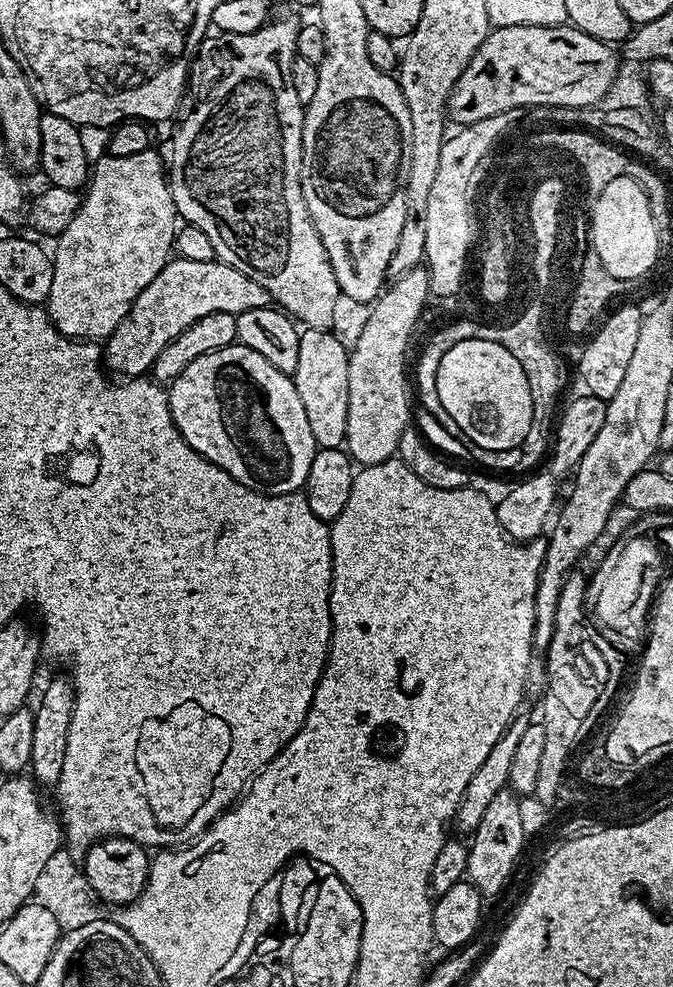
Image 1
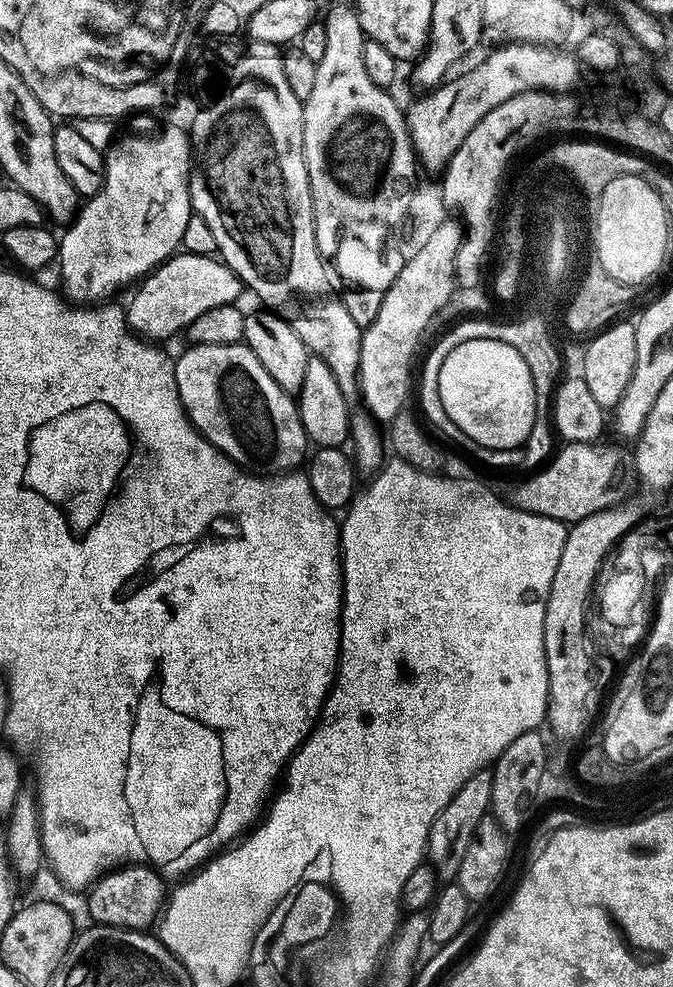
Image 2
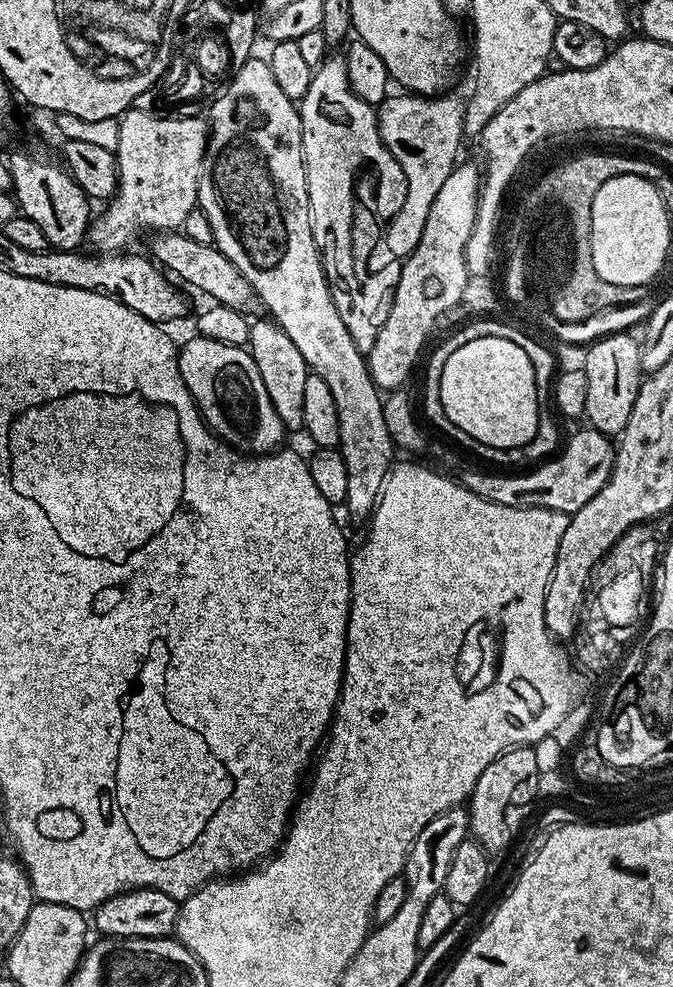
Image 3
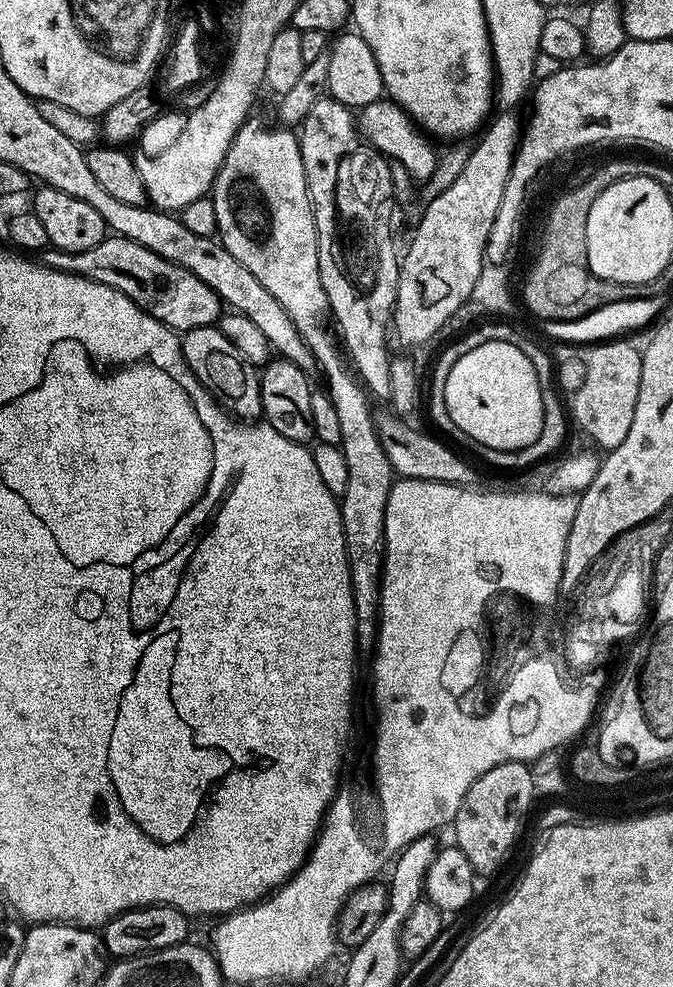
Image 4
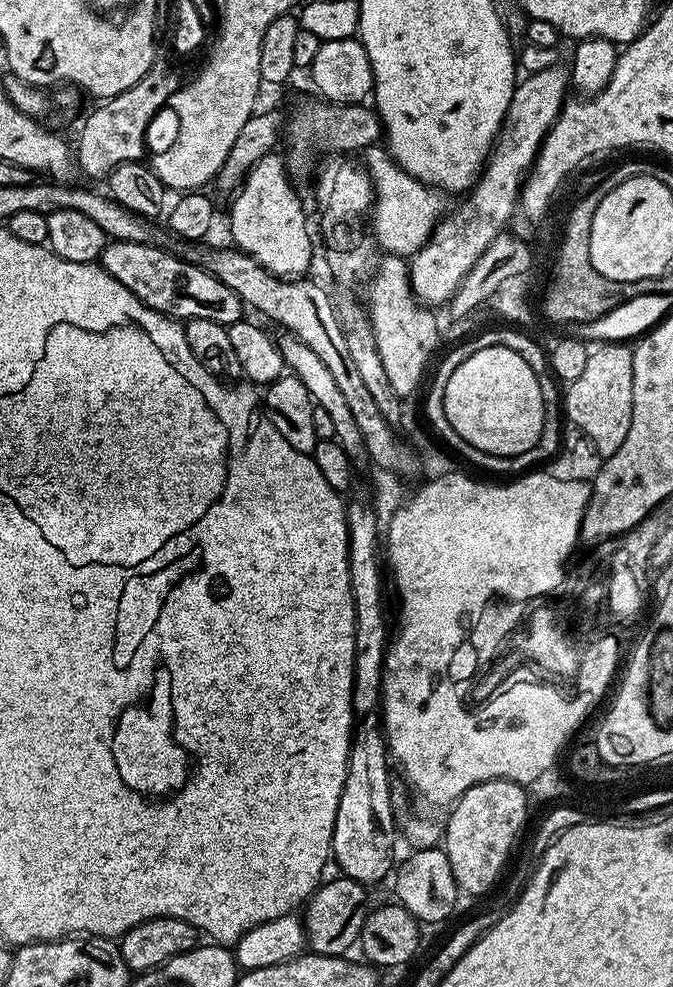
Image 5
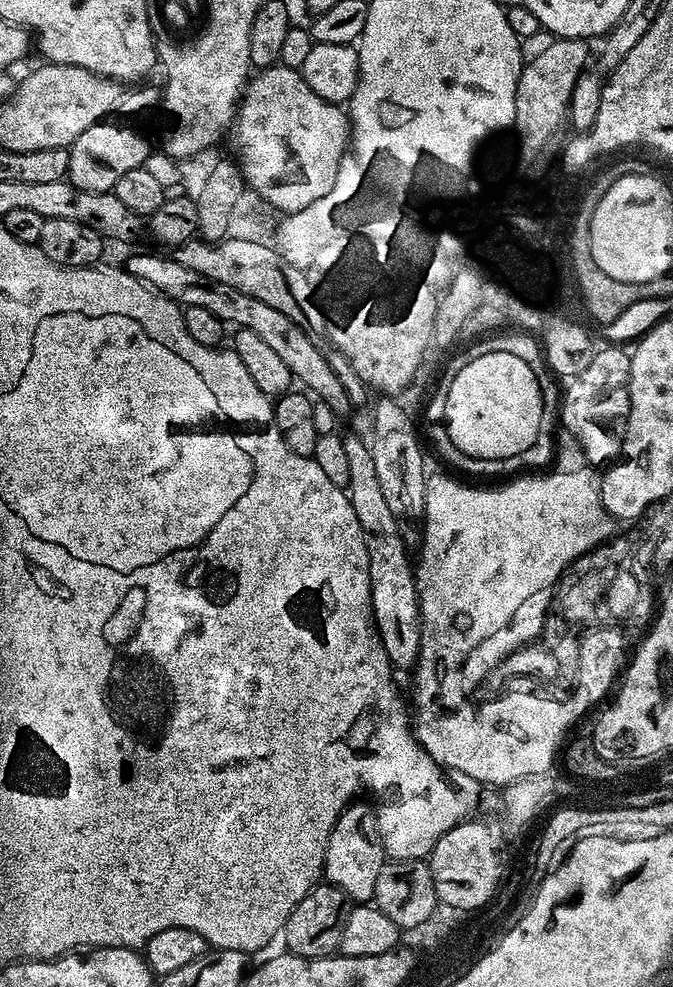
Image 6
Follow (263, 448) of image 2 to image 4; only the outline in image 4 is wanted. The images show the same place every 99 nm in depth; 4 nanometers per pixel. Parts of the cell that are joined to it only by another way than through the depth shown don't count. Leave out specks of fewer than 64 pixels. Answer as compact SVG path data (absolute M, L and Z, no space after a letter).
M219 327L191 328L183 333L180 349L198 382L202 382L204 389L225 412L245 422L255 421L261 415L262 394L257 365L250 363Z

